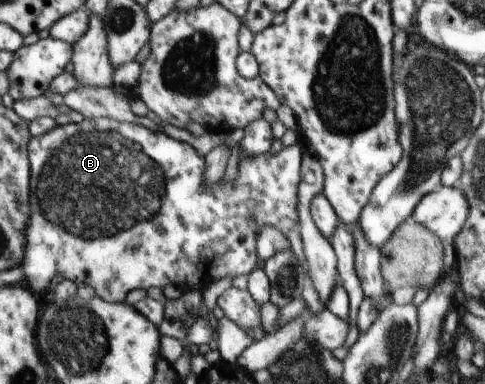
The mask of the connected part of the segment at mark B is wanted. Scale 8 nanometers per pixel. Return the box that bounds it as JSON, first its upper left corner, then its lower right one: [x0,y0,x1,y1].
[22,118,303,302]

